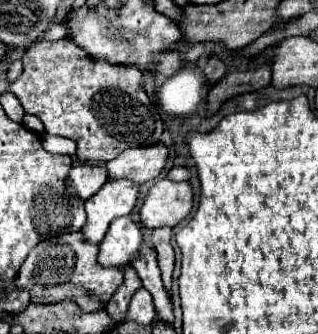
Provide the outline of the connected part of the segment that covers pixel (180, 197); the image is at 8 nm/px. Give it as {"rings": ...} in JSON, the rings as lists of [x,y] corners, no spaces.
{"rings":[[[167,178],[153,184],[139,210],[141,224],[149,230],[157,226],[179,224],[193,208],[193,190],[189,182],[171,182]]]}

